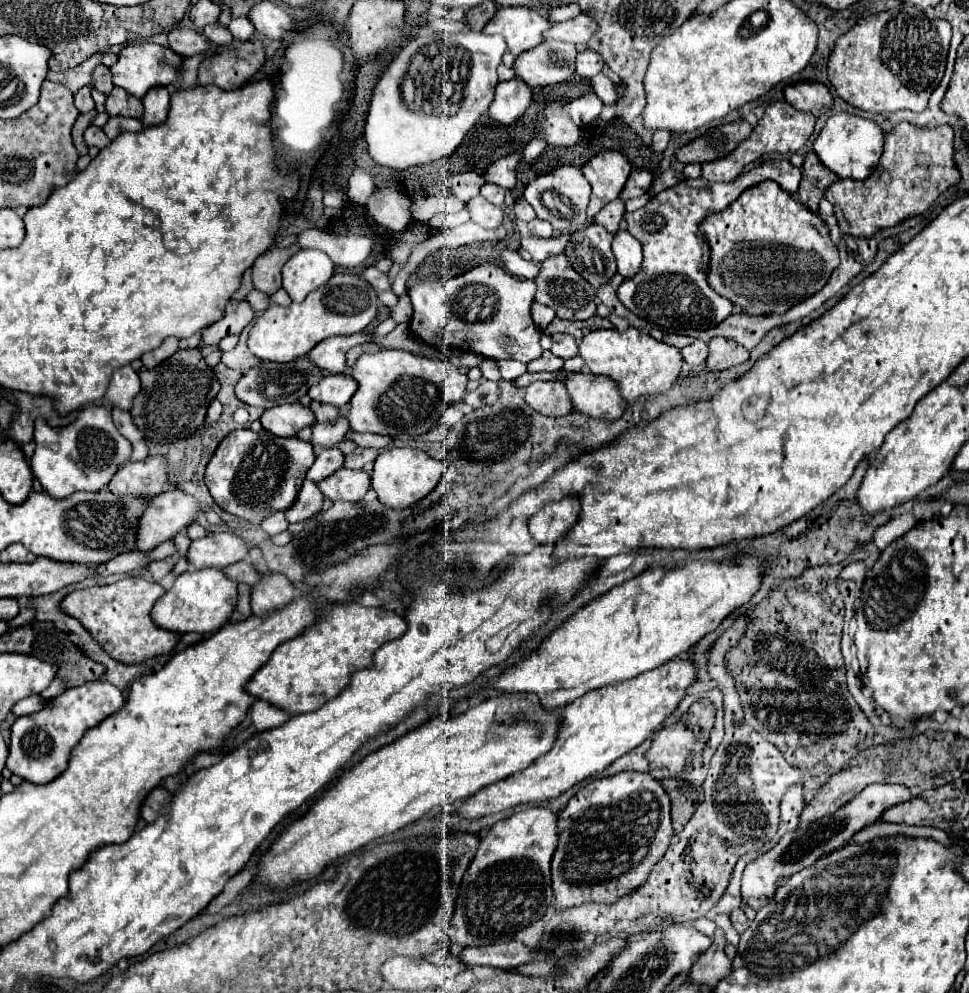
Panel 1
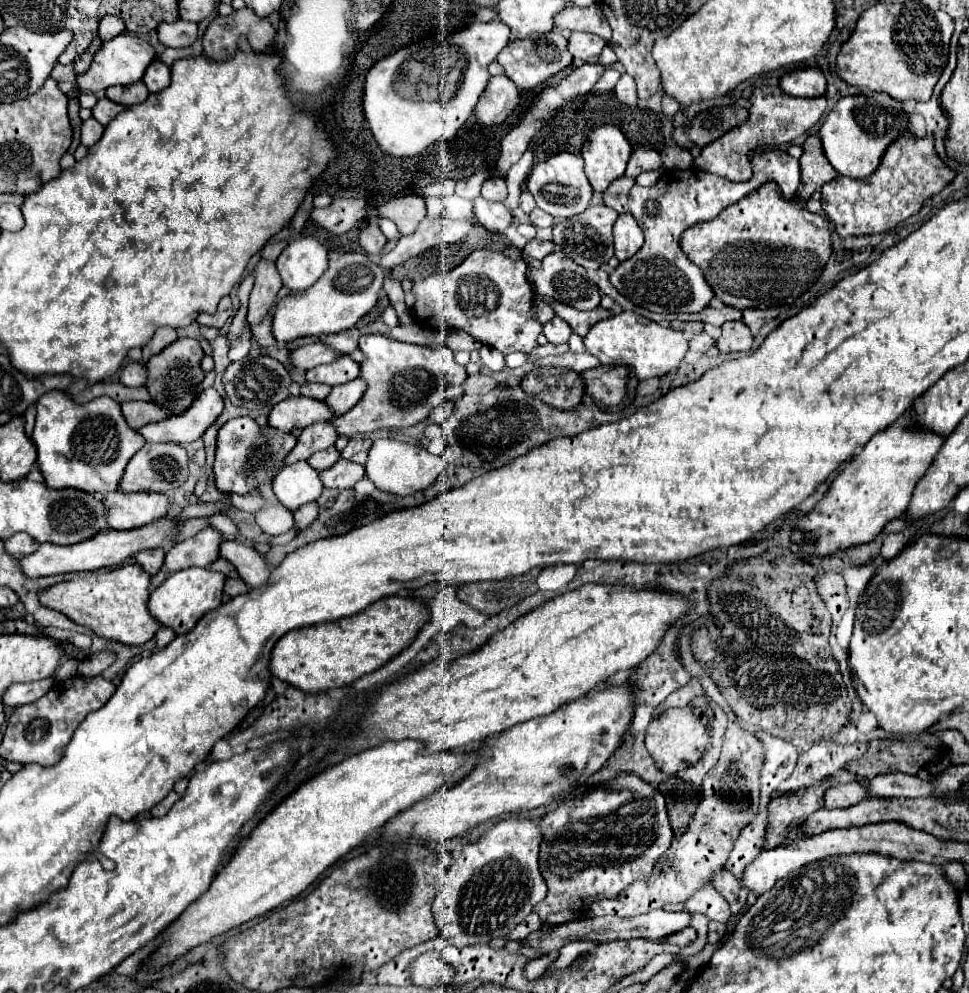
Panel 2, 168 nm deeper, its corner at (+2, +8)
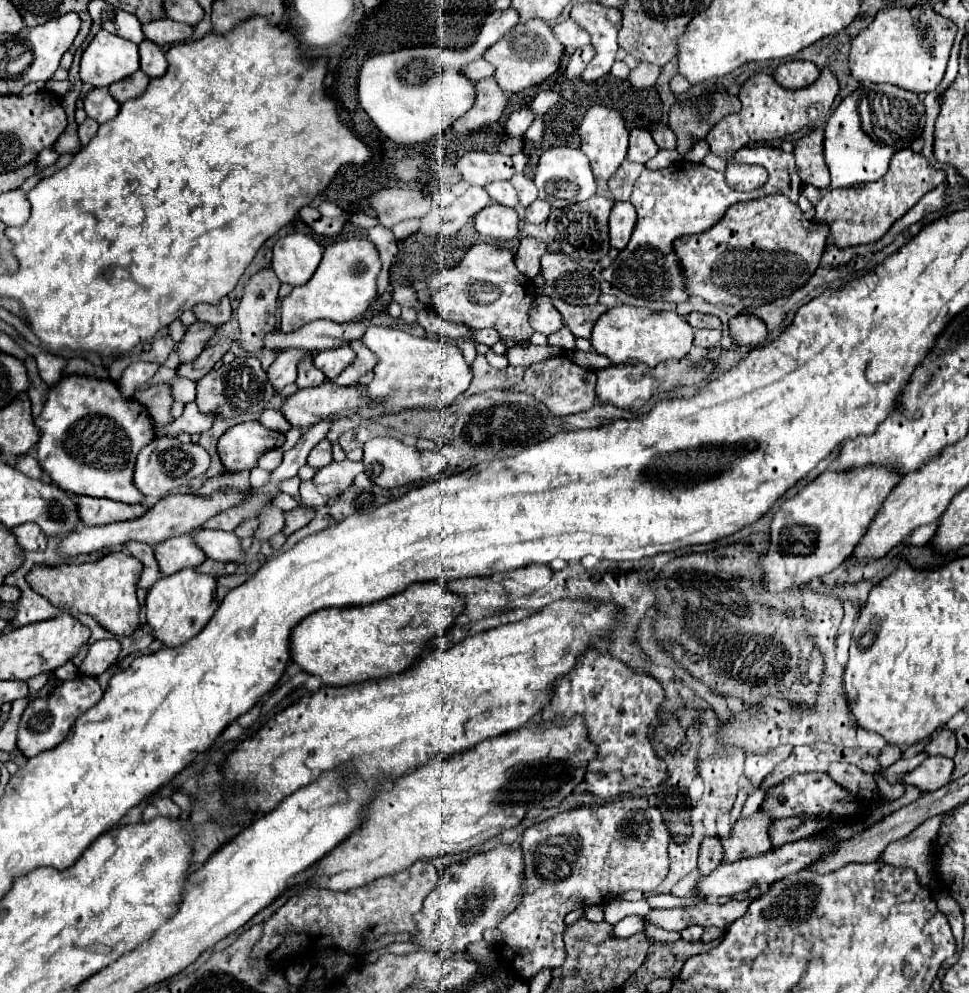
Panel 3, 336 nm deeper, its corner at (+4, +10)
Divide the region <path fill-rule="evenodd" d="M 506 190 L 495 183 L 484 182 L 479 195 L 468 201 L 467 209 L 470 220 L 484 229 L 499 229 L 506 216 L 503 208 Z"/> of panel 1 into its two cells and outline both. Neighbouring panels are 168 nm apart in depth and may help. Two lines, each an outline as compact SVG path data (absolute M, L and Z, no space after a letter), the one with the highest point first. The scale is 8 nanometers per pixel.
M484 182L481 185L479 194L482 194L483 198L486 198L489 203L493 205L503 207L506 190L503 187L496 185L495 183Z
M482 194L470 199L466 205L470 220L484 229L499 229L503 218L506 216L506 213L502 213L502 211L505 212L503 207L489 203Z

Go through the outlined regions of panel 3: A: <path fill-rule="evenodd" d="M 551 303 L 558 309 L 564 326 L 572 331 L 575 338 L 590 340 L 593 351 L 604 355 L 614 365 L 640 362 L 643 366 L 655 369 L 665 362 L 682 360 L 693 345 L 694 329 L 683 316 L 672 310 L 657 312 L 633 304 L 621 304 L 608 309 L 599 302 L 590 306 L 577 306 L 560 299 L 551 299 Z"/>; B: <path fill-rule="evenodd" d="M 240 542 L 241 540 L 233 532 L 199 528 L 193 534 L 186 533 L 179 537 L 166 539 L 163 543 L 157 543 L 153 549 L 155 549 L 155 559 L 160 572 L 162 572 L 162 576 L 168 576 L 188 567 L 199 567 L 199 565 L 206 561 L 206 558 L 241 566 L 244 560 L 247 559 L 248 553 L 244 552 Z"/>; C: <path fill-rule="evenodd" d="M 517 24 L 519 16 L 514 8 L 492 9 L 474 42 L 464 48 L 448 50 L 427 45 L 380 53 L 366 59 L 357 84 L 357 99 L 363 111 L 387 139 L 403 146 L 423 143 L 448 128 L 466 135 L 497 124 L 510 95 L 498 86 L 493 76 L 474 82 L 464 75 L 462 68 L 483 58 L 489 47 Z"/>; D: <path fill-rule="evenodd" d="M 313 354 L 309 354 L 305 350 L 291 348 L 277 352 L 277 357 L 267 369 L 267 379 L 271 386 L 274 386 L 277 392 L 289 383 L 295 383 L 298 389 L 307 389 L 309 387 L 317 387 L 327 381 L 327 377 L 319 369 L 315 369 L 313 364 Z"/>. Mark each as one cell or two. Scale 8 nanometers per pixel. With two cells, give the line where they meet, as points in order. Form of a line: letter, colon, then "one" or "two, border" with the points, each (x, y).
A: two, border (608, 310), (593, 324), (589, 339)
B: two, border (193, 534), (193, 541), (206, 557)
C: two, border (475, 82), (475, 99), (473, 104), (452, 124), (453, 127)
D: two, border (308, 353), (296, 366), (295, 382)

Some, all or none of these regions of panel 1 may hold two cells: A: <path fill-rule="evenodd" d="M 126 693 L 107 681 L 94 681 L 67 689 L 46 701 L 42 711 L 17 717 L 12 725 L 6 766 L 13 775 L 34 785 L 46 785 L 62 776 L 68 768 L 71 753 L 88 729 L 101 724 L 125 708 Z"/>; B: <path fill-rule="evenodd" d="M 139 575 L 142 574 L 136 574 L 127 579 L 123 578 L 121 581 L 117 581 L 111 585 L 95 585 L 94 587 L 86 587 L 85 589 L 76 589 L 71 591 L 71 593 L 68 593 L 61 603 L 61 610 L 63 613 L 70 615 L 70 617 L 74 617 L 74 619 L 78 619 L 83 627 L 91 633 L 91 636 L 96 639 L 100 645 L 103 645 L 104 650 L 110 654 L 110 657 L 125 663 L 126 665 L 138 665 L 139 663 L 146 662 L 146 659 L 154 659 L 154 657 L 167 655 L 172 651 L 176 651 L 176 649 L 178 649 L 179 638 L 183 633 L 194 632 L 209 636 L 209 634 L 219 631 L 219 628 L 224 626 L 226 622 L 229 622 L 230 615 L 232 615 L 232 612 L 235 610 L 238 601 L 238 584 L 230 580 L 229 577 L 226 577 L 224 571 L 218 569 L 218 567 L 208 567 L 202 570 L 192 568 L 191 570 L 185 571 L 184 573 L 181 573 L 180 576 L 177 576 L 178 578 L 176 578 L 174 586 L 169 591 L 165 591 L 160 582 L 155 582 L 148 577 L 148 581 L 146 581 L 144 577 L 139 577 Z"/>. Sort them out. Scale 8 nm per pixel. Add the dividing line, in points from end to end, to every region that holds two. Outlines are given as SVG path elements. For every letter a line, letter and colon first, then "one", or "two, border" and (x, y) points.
A: one
B: two, border (165, 591), (153, 604), (150, 610), (151, 618), (159, 626), (174, 630), (180, 634)

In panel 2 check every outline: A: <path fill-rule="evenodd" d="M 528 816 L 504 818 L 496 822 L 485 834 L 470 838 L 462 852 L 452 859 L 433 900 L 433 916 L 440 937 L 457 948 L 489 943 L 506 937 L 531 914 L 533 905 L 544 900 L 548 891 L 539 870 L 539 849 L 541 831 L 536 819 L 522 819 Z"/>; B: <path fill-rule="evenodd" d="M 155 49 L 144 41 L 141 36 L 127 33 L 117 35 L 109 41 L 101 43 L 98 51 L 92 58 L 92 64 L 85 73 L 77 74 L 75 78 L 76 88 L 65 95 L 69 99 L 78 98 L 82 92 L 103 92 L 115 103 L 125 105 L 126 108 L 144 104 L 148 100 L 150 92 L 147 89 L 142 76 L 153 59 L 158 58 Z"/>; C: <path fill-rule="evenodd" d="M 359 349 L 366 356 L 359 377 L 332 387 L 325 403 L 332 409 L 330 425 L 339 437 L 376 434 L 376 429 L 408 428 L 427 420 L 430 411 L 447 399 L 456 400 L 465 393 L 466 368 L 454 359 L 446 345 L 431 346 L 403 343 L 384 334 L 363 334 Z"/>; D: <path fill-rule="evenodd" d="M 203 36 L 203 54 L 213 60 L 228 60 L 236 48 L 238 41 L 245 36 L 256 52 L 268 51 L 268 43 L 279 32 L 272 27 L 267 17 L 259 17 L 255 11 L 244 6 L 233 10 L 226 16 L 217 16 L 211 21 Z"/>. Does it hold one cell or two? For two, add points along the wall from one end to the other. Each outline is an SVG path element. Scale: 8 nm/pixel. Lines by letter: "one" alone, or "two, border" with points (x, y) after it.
A: one
B: two, border (140, 81), (136, 80), (125, 85), (112, 85), (104, 92)
C: two, border (359, 376), (366, 383), (362, 396), (348, 410), (333, 418)
D: one

